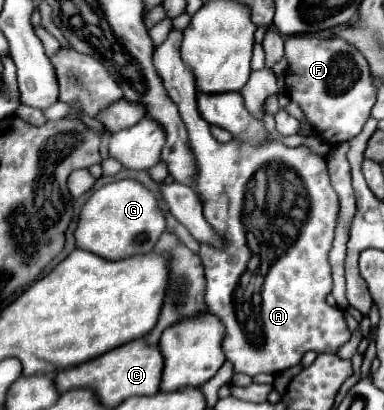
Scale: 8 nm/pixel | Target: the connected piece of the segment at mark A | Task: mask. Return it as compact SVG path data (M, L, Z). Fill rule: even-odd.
M172 30L168 34L168 38L156 48L154 52L154 66L158 68L158 74L162 76L164 80L164 86L168 90L168 96L172 98L172 102L178 106L180 110L180 116L188 128L188 136L190 136L190 146L196 154L196 160L198 160L198 188L196 192L200 194L202 198L202 204L204 204L204 216L208 220L208 224L222 236L224 244L226 244L226 250L216 250L216 248L210 248L210 246L200 246L200 258L202 258L202 266L204 266L204 278L206 278L206 290L208 290L208 296L206 296L206 306L212 314L216 314L224 326L226 326L226 338L224 338L224 352L226 352L226 358L232 362L234 366L234 372L242 372L242 374L248 374L248 376L256 376L256 374L278 374L282 370L288 370L296 364L300 364L302 356L308 352L308 350L314 350L314 352L330 352L330 354L336 354L338 348L342 344L346 344L350 340L350 332L348 332L348 326L346 326L346 320L344 320L344 314L330 306L326 302L326 296L330 294L332 290L332 276L330 276L330 264L328 264L328 252L332 248L332 240L334 240L334 228L336 228L336 214L338 214L338 194L334 192L332 184L330 184L330 178L328 178L328 170L326 170L326 160L312 154L306 146L298 146L298 148L288 148L284 146L280 140L268 140L268 142L262 142L262 144L256 144L256 146L250 146L250 144L242 144L242 142L236 142L236 140L230 140L228 144L220 144L212 138L210 134L210 124L202 120L198 108L196 108L196 84L194 84L194 76L192 72L188 70L188 66L182 62L180 58L180 44L182 44L182 30Z

